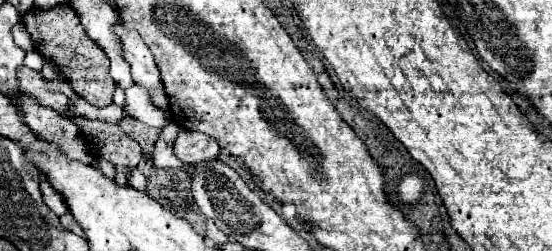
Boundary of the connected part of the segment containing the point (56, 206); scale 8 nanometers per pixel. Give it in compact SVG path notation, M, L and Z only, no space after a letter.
M42 180L42 182L40 182L40 190L42 190L42 198L44 198L46 206L48 206L56 216L62 216L62 214L66 214L66 212L68 212L66 202L62 200L62 196L58 196L58 194L54 192L54 188L50 190L50 188L48 188L48 184L46 184L46 180Z

